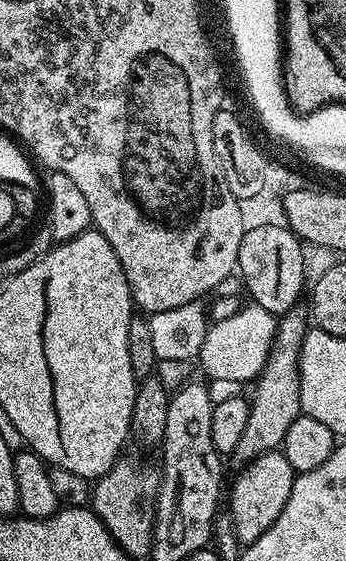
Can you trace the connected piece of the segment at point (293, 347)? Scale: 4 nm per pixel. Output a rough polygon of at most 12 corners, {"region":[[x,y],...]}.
{"region":[[309,316],[278,317],[233,453],[248,464],[282,445],[302,413],[299,355]]}

